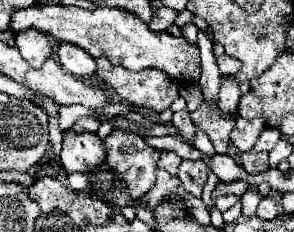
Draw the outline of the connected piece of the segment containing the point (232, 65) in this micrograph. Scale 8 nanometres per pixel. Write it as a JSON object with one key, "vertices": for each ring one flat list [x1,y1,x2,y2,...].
{"vertices":[[226,53,218,57,218,67,220,67,220,73,222,75,228,75,228,73,236,73,240,69,240,61,228,57]]}

